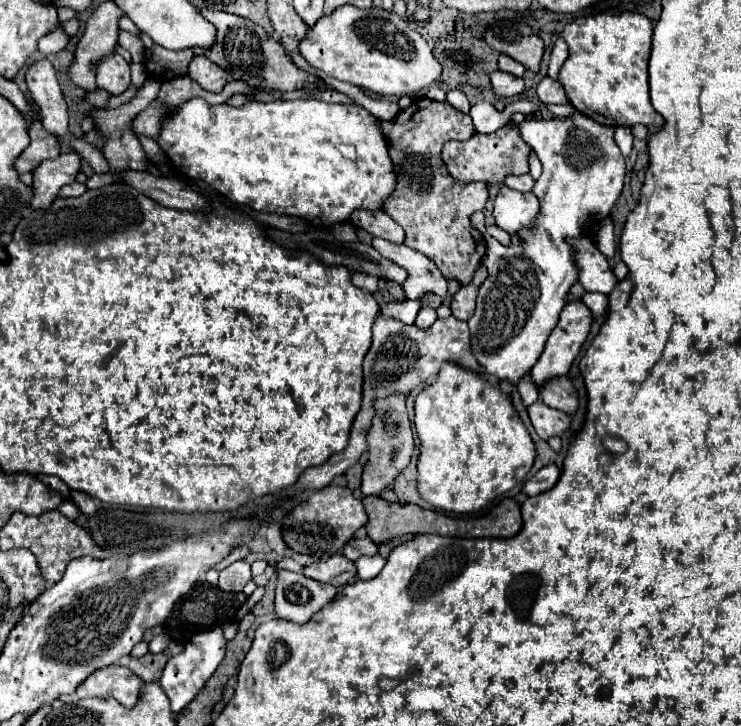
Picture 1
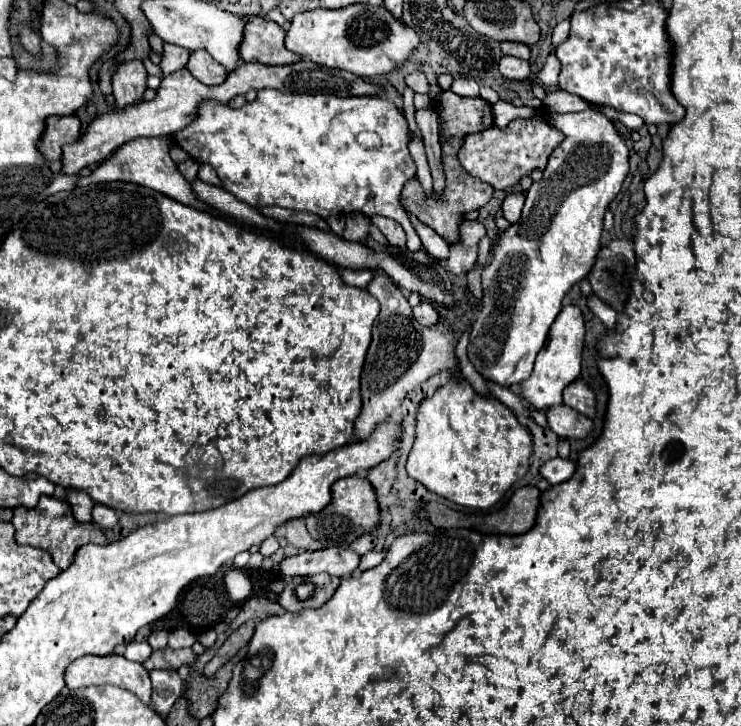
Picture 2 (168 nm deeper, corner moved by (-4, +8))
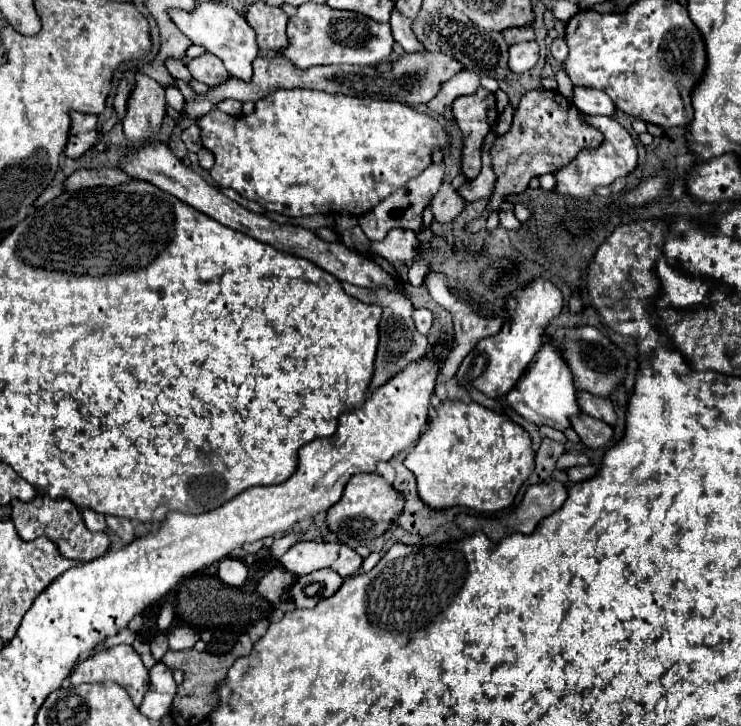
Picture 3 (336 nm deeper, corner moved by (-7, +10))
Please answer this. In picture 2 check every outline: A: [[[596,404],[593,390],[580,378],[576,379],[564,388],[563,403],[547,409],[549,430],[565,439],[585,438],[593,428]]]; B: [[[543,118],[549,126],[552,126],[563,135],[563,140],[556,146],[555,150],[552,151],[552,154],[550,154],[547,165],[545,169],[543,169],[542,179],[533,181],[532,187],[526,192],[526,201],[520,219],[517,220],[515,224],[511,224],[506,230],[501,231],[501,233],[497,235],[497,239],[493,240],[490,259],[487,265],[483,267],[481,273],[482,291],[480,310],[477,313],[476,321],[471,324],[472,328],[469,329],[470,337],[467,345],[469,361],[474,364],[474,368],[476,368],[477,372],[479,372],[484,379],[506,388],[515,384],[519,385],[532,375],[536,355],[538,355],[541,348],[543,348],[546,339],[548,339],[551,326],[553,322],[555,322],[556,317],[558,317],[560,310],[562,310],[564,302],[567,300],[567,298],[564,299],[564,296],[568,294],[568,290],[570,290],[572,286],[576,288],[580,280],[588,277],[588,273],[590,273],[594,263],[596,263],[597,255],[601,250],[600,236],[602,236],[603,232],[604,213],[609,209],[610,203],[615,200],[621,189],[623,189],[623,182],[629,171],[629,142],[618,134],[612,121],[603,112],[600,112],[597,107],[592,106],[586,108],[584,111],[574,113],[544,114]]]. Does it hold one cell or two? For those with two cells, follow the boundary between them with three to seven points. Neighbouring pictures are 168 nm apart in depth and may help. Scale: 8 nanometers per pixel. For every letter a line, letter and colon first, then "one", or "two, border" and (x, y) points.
A: two, border (562, 403), (569, 405), (591, 419)
B: one

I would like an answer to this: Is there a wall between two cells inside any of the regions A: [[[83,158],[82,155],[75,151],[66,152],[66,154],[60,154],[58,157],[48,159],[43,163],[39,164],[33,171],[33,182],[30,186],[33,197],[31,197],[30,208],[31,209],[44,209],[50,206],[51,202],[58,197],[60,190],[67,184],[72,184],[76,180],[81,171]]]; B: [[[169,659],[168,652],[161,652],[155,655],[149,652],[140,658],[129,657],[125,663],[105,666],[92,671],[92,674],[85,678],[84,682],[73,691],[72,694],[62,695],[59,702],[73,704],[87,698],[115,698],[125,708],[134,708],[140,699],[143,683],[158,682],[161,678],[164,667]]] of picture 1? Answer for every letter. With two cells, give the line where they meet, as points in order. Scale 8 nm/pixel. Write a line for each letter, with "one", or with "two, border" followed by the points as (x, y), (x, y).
A: one
B: two, border (125, 662), (134, 673), (143, 682)

